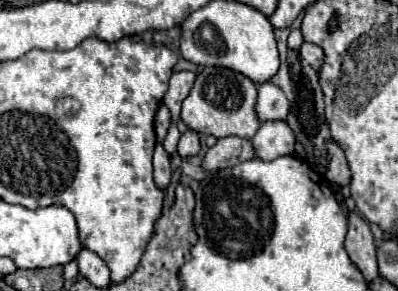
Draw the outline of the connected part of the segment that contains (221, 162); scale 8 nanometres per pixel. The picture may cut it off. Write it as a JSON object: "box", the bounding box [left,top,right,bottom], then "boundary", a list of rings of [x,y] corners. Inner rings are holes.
{"box":[202,137,254,171],"boundary":[[[224,137],[224,139],[218,139],[218,143],[212,149],[208,149],[202,161],[202,167],[206,171],[220,171],[238,163],[244,163],[252,157],[254,157],[254,149],[248,139]]]}

